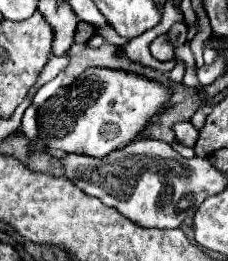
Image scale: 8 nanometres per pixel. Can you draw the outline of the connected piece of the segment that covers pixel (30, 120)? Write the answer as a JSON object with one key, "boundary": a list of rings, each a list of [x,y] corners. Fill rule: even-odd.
{"boundary":[[[28,106],[22,118],[22,130],[30,140],[36,140],[36,106]]]}

